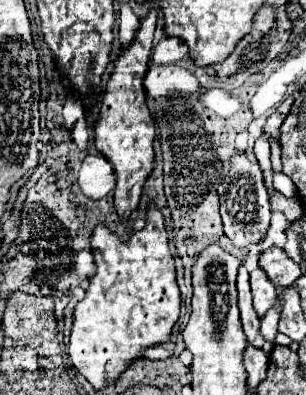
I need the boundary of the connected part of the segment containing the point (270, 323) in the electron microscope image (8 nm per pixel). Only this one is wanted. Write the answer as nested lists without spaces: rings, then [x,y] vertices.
[[[272,307],[270,311],[266,311],[266,317],[260,319],[260,335],[268,341],[274,343],[276,337],[276,327],[278,327],[278,319],[280,319],[280,307]]]

